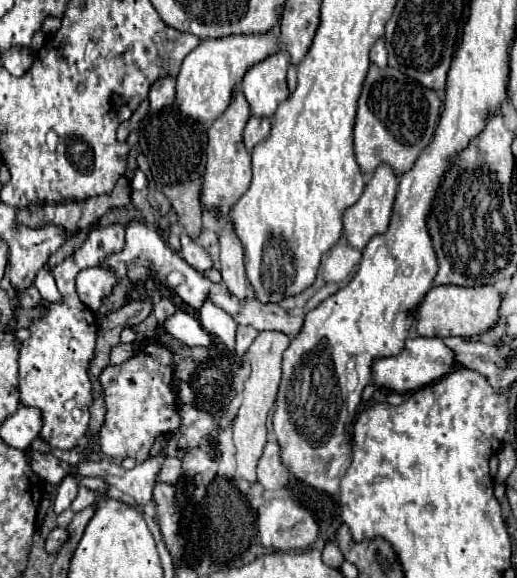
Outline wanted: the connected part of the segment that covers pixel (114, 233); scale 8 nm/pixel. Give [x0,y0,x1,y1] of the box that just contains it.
[19,226,125,451]

